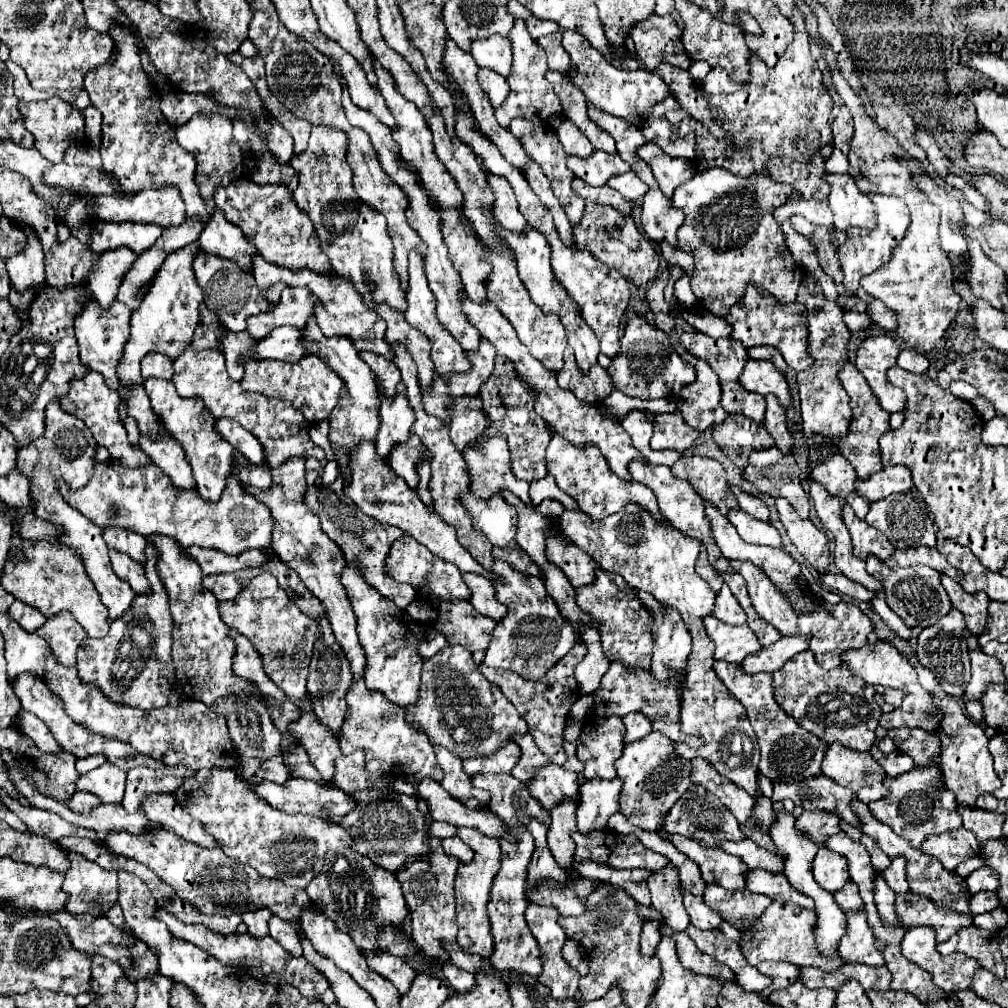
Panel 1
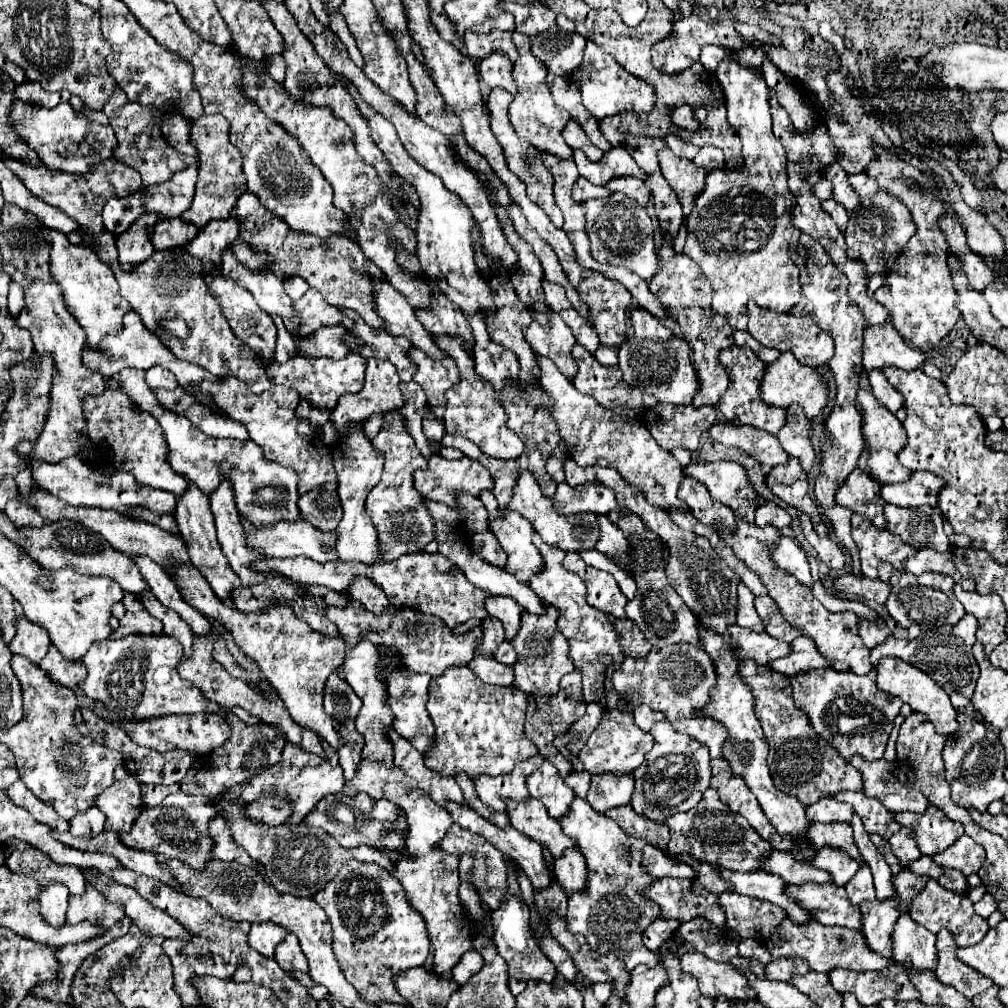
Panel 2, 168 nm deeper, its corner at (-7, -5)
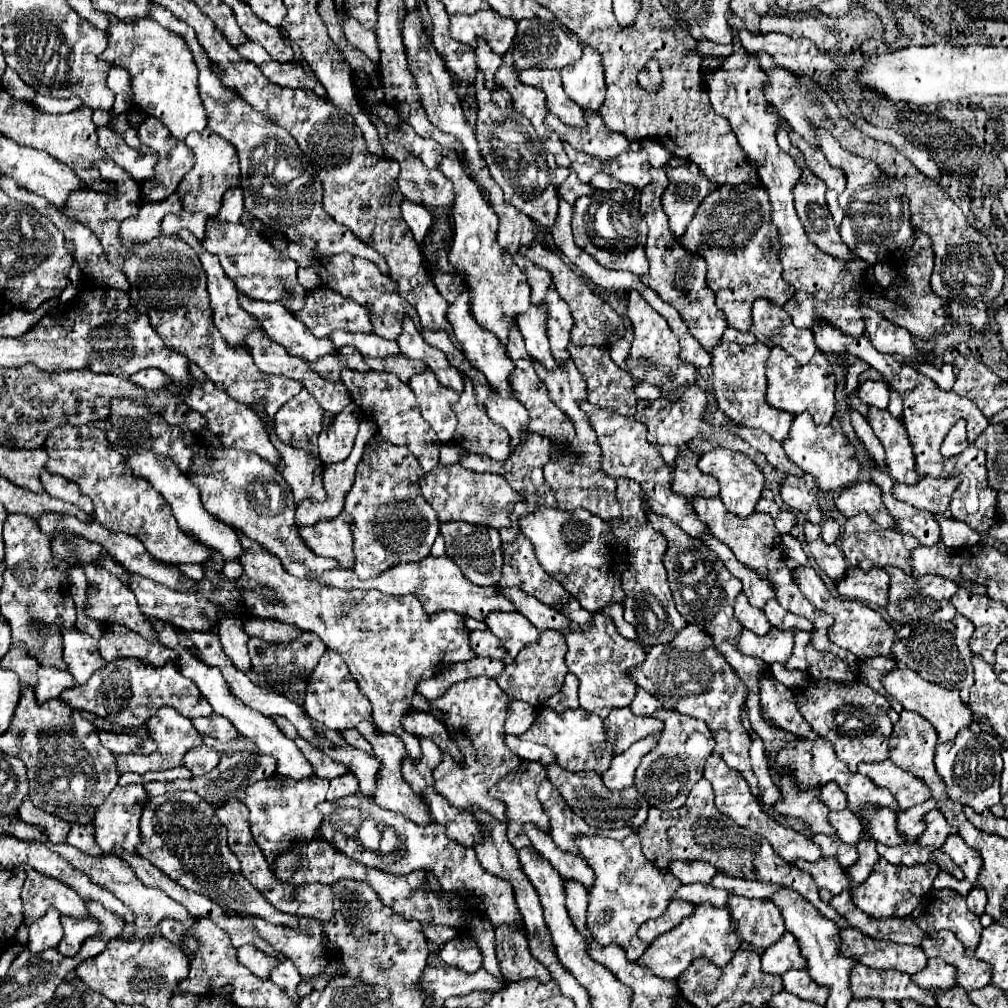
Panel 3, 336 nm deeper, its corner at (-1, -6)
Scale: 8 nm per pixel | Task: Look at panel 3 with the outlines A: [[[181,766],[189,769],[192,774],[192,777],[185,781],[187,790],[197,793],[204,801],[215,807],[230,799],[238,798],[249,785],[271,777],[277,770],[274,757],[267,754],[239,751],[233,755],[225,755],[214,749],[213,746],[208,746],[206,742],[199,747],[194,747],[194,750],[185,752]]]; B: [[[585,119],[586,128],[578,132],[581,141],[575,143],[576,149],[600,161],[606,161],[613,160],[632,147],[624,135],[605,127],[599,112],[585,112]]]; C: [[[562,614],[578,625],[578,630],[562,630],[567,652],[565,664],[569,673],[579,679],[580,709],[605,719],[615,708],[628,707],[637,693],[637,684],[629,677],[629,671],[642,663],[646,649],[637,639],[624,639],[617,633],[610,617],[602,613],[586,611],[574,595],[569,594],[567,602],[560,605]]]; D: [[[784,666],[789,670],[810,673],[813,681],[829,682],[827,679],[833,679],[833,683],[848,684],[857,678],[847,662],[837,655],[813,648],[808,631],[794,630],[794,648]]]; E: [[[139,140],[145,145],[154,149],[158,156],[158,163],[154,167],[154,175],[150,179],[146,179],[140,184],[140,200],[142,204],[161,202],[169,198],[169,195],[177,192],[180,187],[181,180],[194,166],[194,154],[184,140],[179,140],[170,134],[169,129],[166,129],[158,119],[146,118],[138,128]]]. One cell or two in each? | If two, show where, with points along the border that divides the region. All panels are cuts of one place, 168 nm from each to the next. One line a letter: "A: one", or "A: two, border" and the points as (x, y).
A: two, border (221, 753), (219, 762), (209, 772), (192, 775)
B: one
C: one
D: one
E: one

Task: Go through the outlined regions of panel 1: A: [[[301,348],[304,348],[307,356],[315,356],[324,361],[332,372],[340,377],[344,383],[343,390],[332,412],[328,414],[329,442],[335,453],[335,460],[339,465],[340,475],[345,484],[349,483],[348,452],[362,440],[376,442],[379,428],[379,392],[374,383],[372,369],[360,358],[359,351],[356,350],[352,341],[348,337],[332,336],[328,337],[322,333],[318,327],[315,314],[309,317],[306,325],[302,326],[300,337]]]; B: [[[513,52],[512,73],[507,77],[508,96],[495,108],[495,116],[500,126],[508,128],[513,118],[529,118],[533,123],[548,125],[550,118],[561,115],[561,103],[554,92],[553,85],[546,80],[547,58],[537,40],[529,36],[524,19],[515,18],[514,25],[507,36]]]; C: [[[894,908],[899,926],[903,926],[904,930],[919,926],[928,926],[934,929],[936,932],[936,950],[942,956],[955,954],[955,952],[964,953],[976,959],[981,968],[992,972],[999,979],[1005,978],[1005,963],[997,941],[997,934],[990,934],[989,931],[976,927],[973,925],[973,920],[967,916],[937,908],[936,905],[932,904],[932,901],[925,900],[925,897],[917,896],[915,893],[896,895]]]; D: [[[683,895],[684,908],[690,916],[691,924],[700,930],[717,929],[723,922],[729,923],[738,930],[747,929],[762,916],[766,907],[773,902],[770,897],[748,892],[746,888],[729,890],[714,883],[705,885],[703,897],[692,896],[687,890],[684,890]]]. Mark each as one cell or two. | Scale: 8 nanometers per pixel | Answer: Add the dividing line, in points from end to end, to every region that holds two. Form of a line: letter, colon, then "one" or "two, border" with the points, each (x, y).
A: one
B: one
C: two, border (972, 924), (959, 927), (946, 940), (937, 944)
D: two, border (703, 897), (703, 900), (721, 916), (723, 921)

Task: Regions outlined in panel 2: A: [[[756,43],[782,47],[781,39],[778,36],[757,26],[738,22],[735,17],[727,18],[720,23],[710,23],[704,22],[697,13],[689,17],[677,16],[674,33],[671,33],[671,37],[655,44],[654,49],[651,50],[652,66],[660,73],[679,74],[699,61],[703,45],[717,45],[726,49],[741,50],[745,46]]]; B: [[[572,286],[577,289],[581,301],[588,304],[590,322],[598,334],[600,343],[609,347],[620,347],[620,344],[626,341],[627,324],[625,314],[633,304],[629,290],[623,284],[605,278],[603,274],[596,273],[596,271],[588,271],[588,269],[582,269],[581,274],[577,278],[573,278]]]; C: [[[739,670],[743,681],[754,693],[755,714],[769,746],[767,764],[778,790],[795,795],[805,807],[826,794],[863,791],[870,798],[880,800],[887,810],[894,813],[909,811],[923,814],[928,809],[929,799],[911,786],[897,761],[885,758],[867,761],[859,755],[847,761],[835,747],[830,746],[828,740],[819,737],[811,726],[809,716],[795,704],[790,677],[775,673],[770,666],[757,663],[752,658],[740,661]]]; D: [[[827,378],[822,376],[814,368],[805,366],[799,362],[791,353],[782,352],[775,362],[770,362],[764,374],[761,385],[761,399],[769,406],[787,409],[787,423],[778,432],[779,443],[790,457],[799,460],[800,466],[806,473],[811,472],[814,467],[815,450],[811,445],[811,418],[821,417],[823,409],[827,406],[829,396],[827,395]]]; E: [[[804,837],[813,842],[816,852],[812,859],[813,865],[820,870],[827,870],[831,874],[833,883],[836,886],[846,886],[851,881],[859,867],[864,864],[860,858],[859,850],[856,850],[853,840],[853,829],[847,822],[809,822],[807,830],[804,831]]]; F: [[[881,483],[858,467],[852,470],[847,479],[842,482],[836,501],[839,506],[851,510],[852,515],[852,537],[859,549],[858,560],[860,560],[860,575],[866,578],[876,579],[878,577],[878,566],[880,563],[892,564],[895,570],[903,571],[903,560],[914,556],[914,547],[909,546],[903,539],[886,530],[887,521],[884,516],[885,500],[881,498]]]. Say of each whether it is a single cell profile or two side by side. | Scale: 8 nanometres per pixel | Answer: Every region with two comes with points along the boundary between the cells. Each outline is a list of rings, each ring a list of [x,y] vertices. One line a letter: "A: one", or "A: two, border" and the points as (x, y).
A: one
B: one
C: two, border (847, 762), (859, 771), (863, 782), (862, 790)
D: two, border (785, 408), (791, 404), (798, 403), (809, 419)
E: two, border (816, 848), (825, 844), (839, 847), (862, 864)
F: two, border (854, 513), (863, 514), (877, 527), (885, 529)

